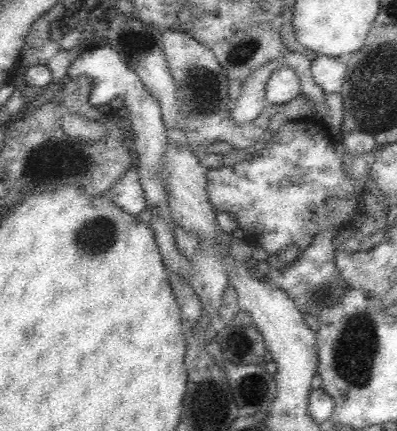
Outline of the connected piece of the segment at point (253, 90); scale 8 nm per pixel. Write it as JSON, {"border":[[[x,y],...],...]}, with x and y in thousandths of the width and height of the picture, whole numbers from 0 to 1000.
{"border":[[[690,137],[630,172],[607,195],[607,209],[589,244],[582,244],[584,278],[605,292],[632,290],[665,253],[668,202],[690,158],[710,148],[708,137]]]}

